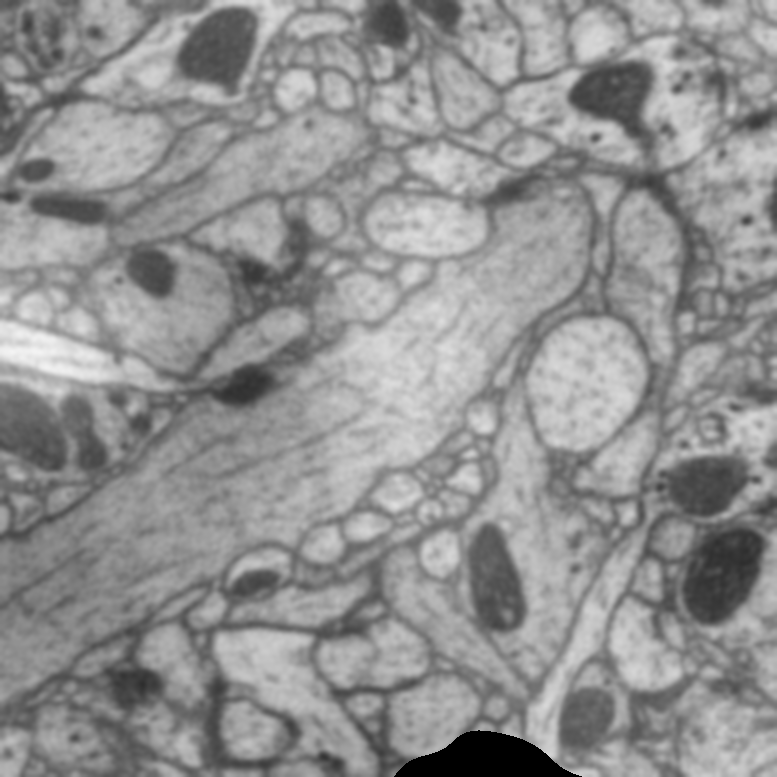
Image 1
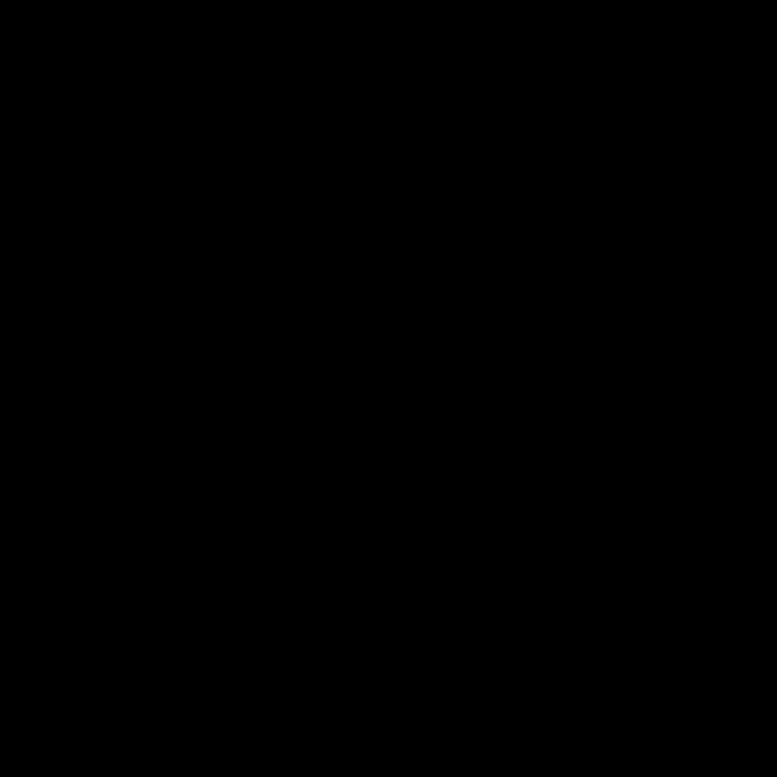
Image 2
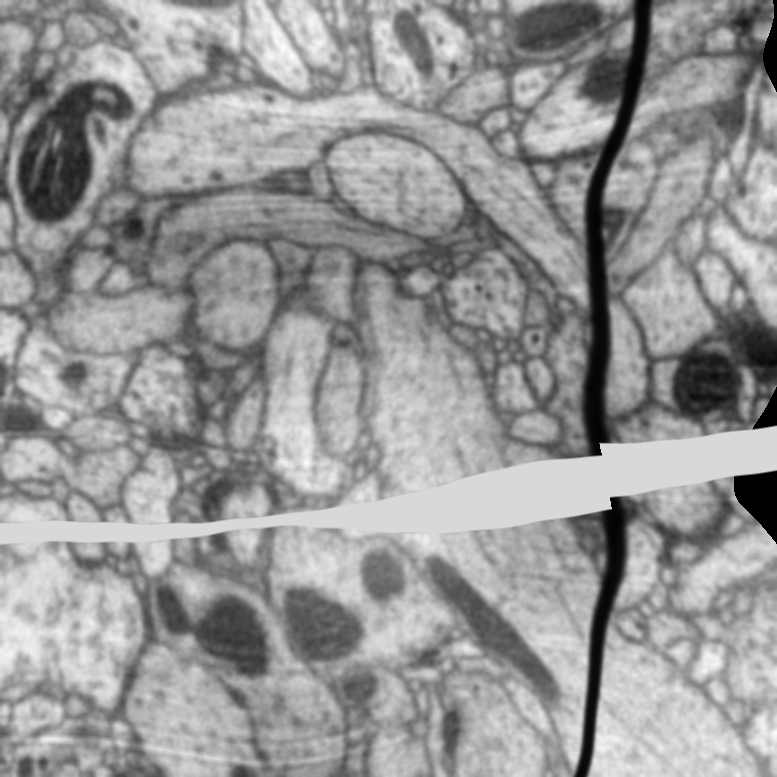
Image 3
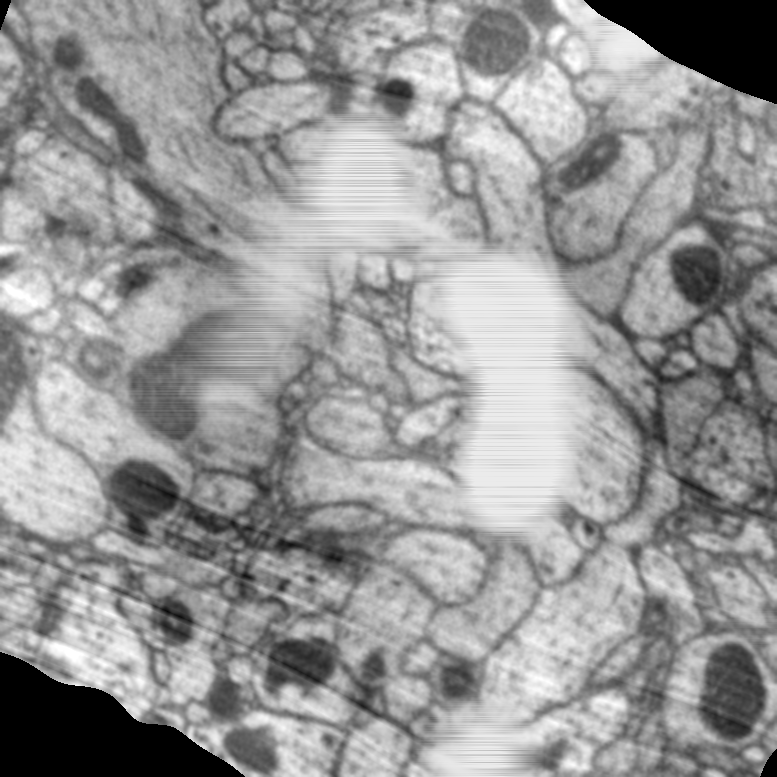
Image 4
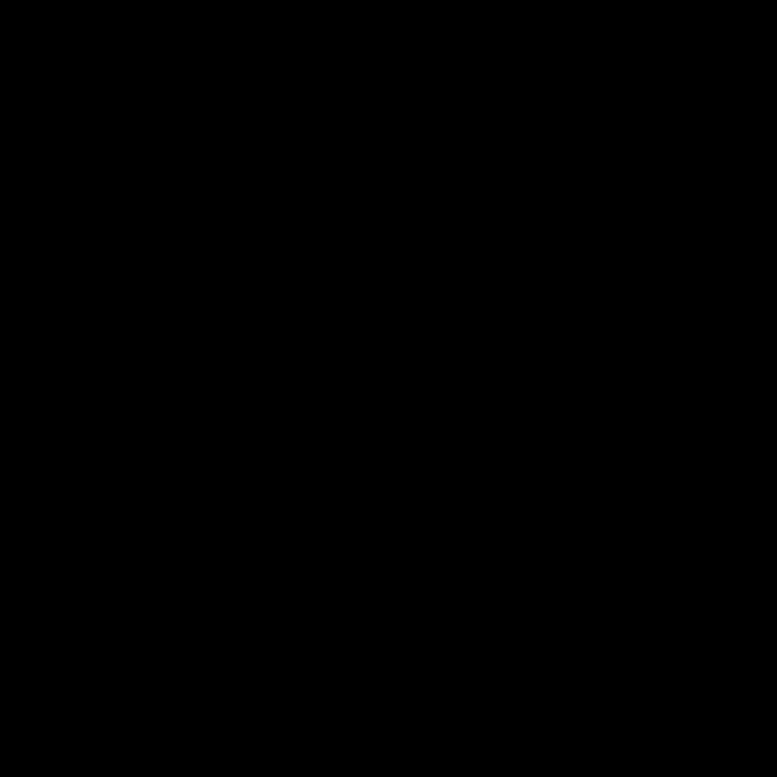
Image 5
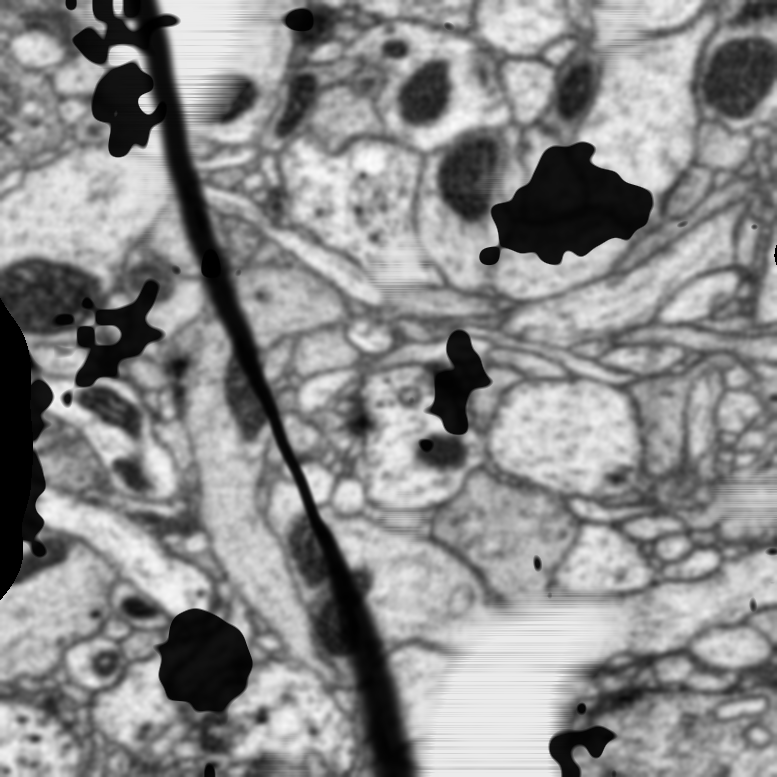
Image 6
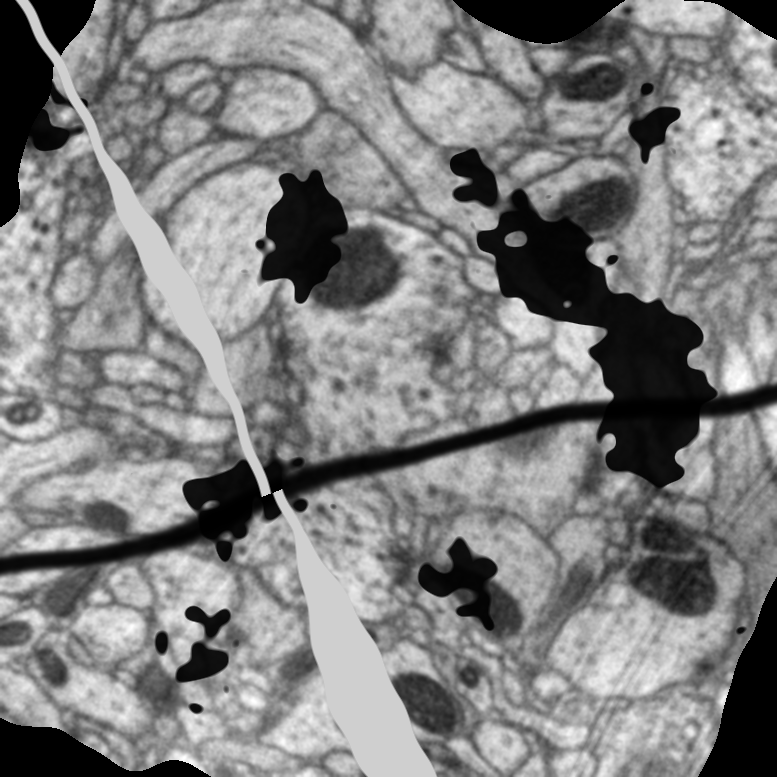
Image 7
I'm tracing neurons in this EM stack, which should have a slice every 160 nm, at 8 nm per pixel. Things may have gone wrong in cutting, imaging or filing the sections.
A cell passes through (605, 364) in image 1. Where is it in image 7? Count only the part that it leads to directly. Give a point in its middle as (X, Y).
(231, 244)

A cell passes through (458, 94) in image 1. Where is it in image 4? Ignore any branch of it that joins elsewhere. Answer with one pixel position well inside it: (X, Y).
(385, 617)

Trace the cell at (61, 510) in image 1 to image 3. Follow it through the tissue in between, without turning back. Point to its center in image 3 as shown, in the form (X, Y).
(529, 705)

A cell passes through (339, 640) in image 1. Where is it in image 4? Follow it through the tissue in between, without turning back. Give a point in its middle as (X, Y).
(548, 657)

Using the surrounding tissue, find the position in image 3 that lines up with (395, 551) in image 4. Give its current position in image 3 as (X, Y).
(241, 317)

